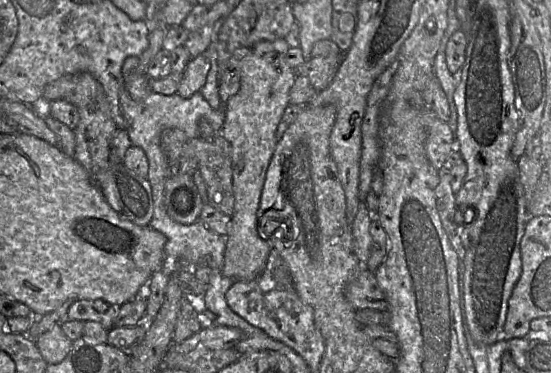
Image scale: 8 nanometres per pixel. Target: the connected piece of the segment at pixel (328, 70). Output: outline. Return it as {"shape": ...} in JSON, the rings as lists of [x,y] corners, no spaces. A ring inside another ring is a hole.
{"shape":[[[344,53],[311,57],[294,69],[296,75],[307,76],[311,85],[319,93],[333,81]]]}

